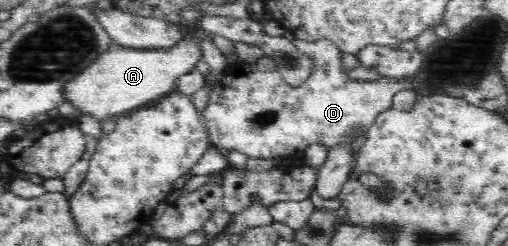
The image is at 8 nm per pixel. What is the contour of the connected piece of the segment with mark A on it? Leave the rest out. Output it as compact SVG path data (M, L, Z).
M191 34L170 50L134 50L113 46L102 52L94 62L63 82L61 98L82 116L106 120L128 114L141 106L155 102L169 92L176 91L176 79L202 60L201 40Z

